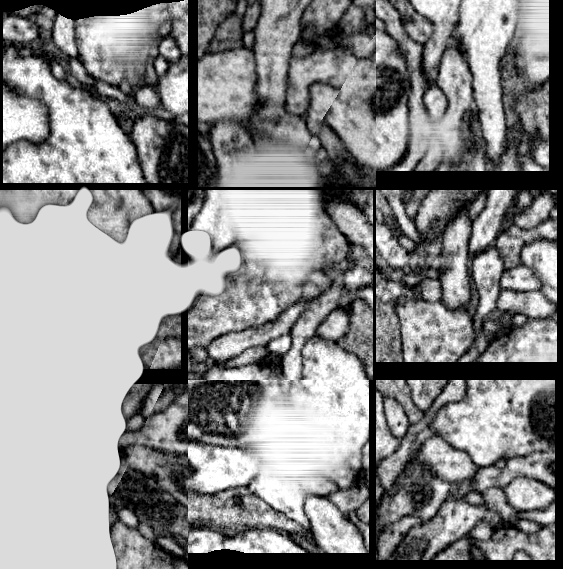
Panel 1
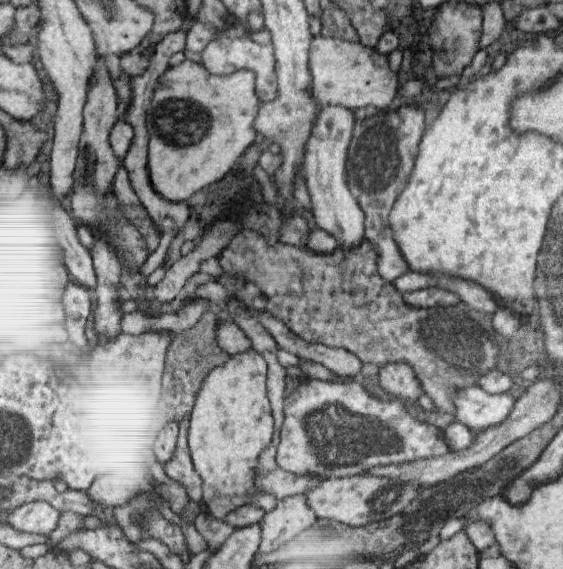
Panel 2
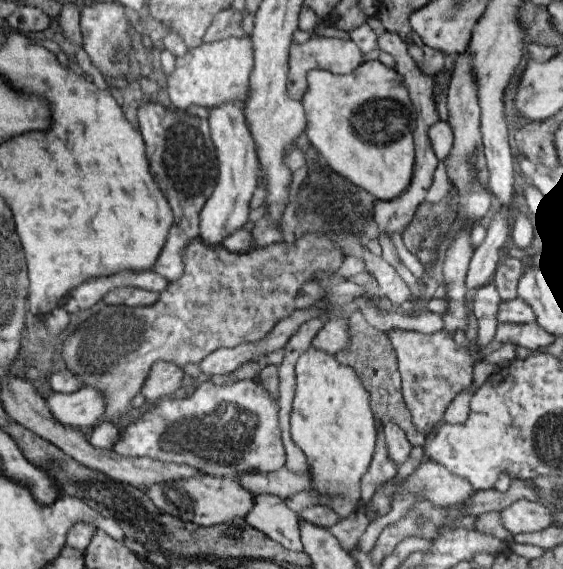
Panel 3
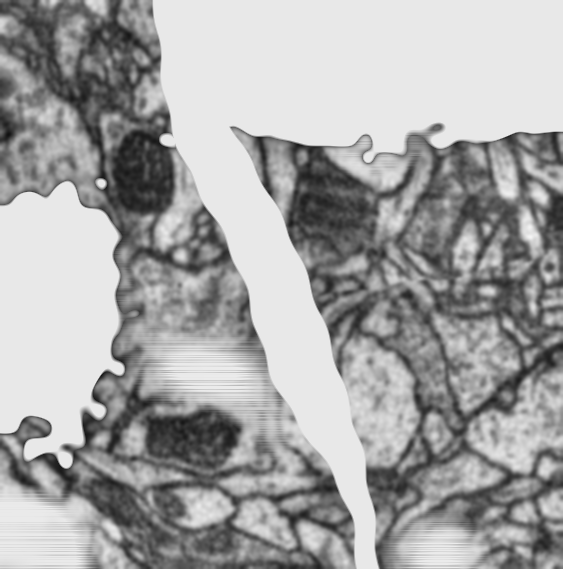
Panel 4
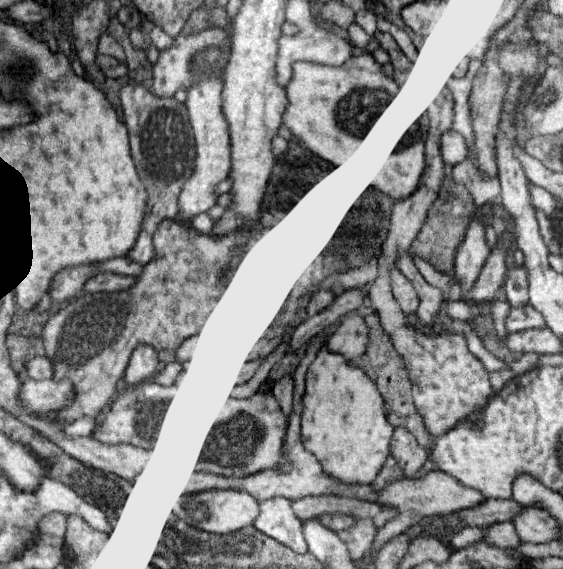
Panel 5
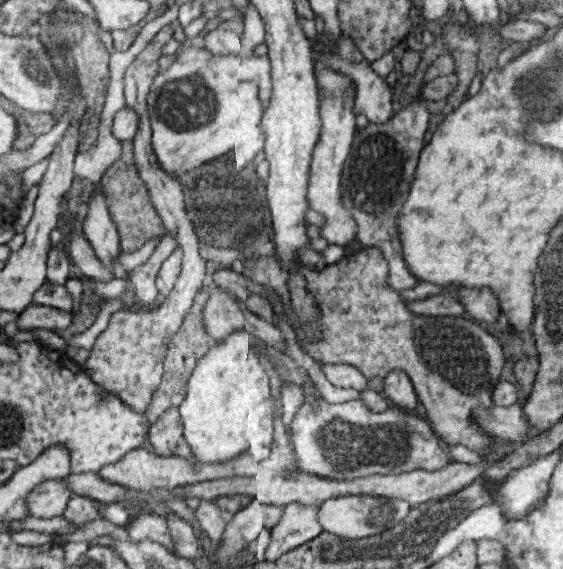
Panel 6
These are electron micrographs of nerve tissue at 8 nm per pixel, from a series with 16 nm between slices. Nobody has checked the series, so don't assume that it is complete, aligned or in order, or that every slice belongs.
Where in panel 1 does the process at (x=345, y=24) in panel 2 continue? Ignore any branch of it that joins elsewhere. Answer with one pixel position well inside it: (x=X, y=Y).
(x=229, y=36)

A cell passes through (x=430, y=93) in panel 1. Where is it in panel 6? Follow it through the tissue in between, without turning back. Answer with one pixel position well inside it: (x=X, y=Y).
(x=125, y=122)

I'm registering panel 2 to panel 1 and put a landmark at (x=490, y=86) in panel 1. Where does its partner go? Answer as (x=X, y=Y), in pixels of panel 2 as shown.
(x=65, y=120)

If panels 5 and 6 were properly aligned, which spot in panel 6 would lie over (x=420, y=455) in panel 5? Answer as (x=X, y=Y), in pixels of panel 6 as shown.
(x=154, y=434)

